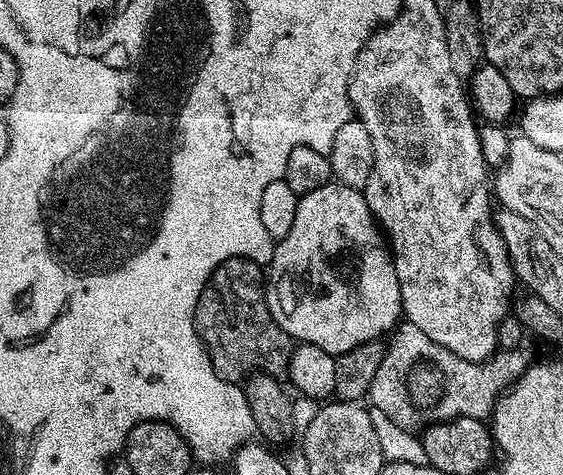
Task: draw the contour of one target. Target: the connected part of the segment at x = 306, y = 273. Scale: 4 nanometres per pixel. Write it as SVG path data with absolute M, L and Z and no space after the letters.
M329 183L318 187L318 191L310 191L305 197L299 198L297 210L294 214L294 224L292 224L289 234L280 239L275 248L271 250L270 262L271 261L272 266L267 266L266 269L266 292L268 294L270 315L274 315L278 327L282 327L282 331L289 333L293 342L322 347L322 351L339 355L350 351L354 347L358 347L362 343L375 341L383 338L385 335L391 334L401 320L402 295L398 287L398 275L392 262L390 246L376 218L372 216L363 192L359 189L351 189L350 186L344 186L339 183Z

